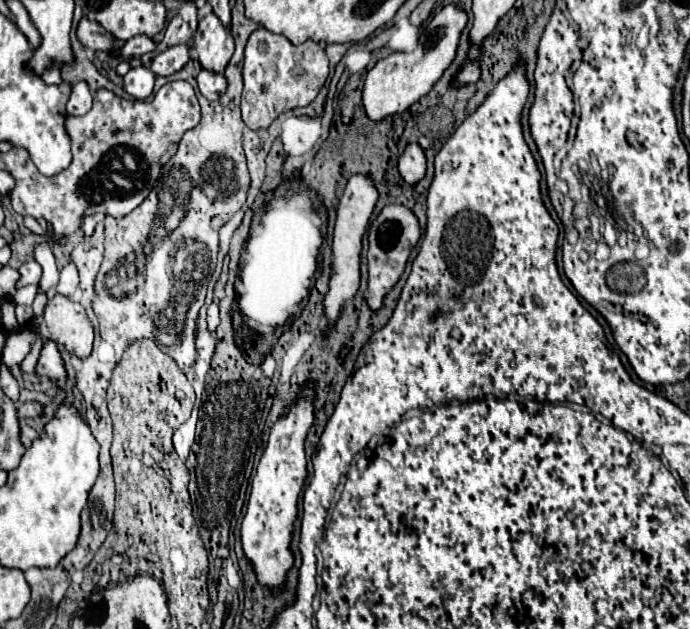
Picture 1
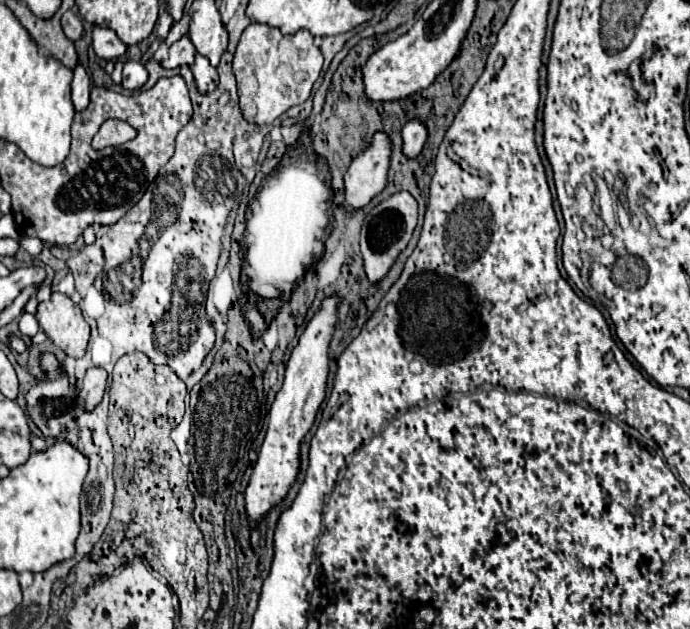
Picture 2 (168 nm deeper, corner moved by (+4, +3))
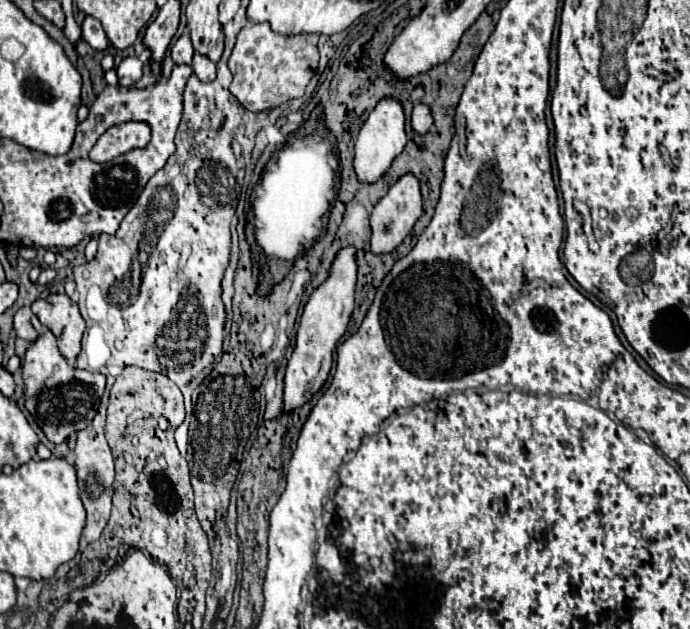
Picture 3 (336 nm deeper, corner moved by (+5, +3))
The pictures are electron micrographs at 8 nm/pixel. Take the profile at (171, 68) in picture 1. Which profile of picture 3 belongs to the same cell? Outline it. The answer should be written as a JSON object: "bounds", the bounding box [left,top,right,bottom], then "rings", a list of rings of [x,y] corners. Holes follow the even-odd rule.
{"bounds":[172,33,194,65],"rings":[[[182,33],[180,39],[172,47],[172,61],[176,65],[190,65],[192,63],[192,55],[194,55],[194,49],[192,49],[190,35]]]}

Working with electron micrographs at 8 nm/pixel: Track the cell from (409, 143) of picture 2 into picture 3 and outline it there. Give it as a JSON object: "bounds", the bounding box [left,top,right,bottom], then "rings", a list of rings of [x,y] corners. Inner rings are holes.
{"bounds":[410,105,432,135],"rings":[[[416,105],[412,109],[410,125],[412,125],[412,131],[418,133],[418,135],[426,135],[430,131],[430,127],[432,127],[432,115],[430,115],[428,105]]]}

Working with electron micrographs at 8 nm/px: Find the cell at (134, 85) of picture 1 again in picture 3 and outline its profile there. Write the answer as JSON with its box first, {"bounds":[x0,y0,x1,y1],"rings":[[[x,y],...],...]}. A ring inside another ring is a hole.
{"bounds":[116,57,144,87],"rings":[[[126,57],[126,59],[122,59],[122,63],[116,67],[120,85],[122,87],[134,85],[142,77],[142,67],[144,67],[144,63],[138,57]]]}

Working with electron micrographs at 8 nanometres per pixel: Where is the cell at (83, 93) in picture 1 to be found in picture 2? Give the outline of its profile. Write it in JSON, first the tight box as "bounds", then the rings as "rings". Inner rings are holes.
{"bounds":[71,65,91,111],"rings":[[[77,65],[73,69],[73,83],[71,83],[71,97],[73,97],[73,105],[77,111],[83,111],[89,105],[89,91],[91,91],[91,79],[87,75],[87,71]]]}

